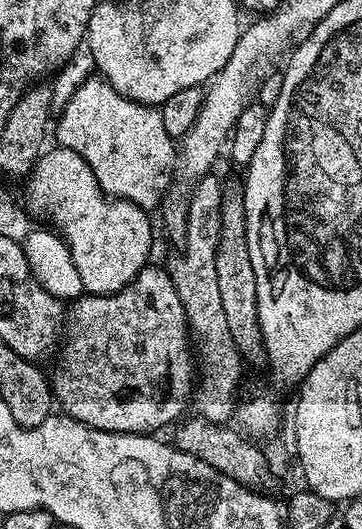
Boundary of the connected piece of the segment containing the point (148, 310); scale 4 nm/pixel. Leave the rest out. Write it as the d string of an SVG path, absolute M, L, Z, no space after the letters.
M155 263L148 264L140 270L139 274L124 287L113 294L101 294L99 296L83 295L70 306L69 320L65 325L65 336L58 350L59 362L55 370L50 370L49 380L51 392L66 416L77 419L94 429L109 431L110 433L141 433L144 435L154 434L155 429L163 429L170 421L178 422L189 409L193 401L193 390L197 384L197 361L193 356L193 338L187 328L187 316L185 307L181 305L181 295L177 295L177 287L173 287L170 272L166 268L158 269Z

